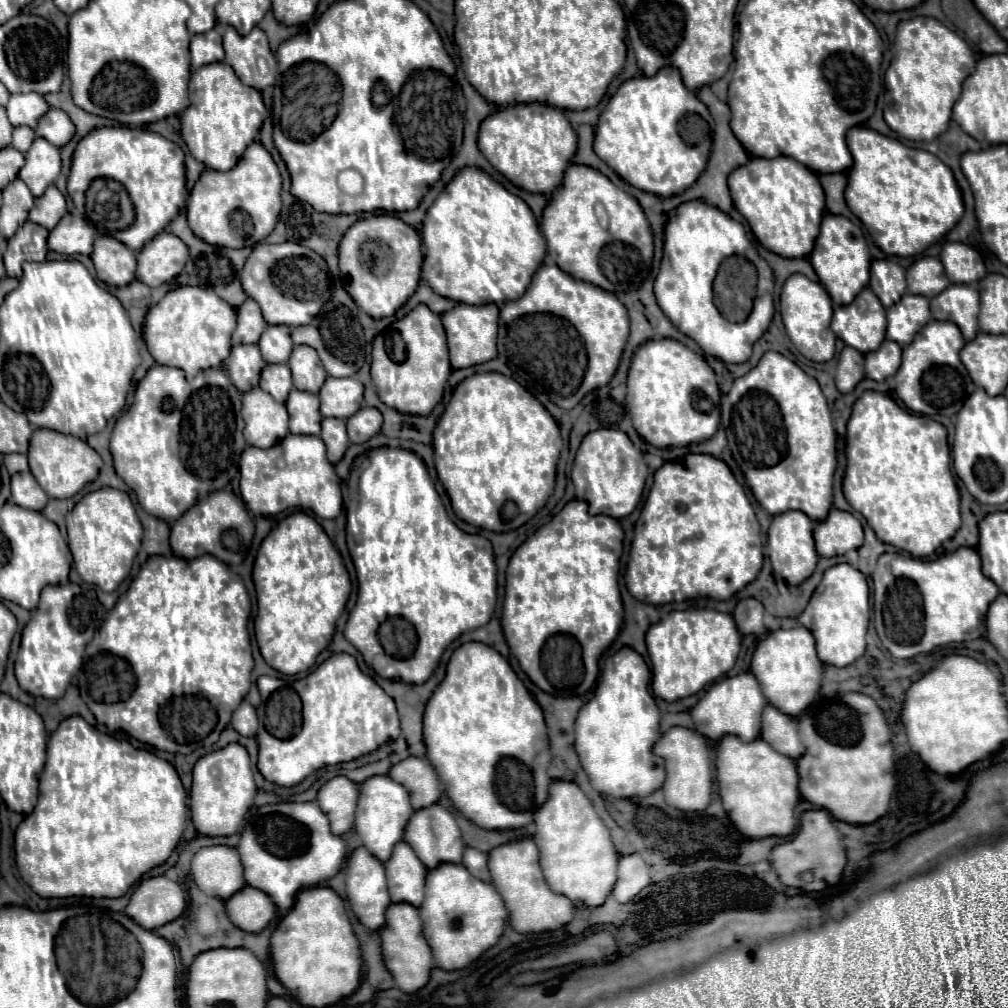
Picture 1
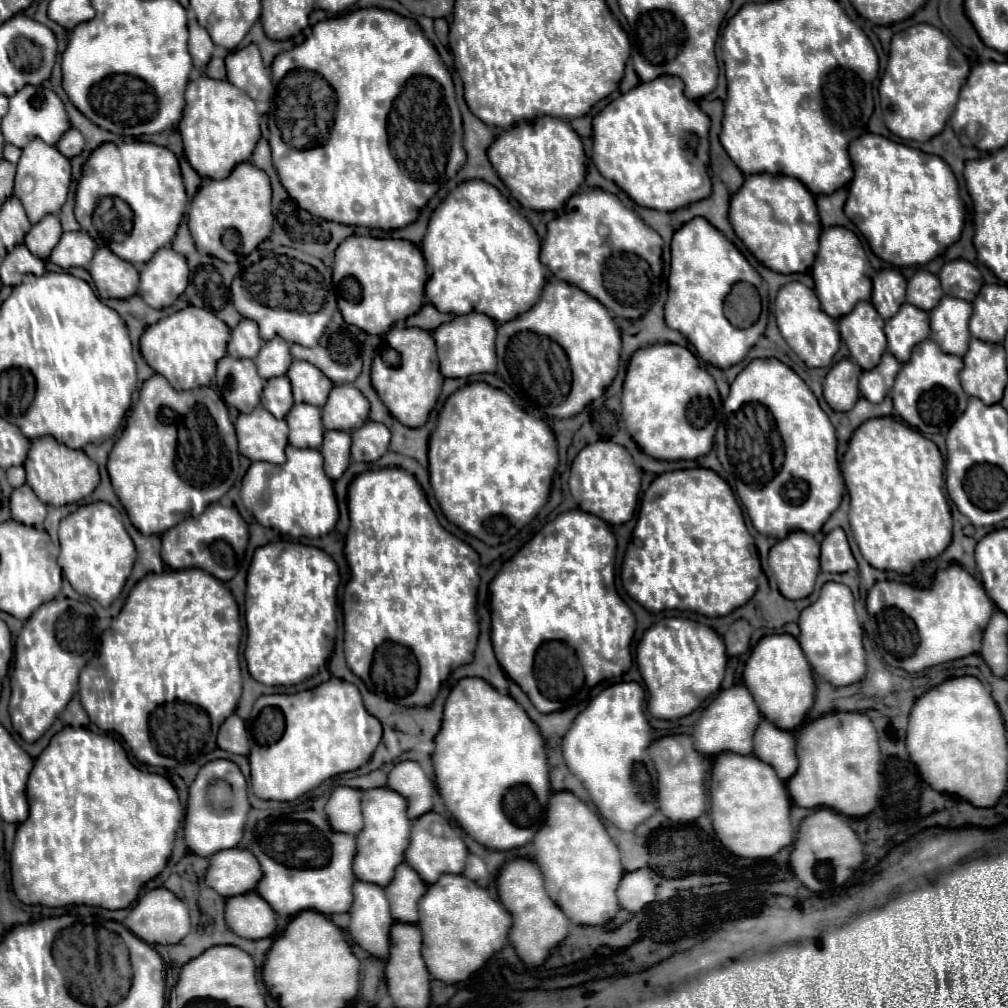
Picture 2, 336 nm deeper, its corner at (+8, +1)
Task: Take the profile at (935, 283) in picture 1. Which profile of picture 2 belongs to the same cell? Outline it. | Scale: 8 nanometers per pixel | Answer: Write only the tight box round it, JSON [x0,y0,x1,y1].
[907,271,943,311]

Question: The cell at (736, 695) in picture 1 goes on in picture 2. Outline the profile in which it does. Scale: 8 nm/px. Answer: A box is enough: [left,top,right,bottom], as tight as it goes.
[693,685,761,755]

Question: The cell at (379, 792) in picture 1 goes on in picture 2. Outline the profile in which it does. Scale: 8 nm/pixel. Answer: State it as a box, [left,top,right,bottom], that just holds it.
[353,787,411,887]

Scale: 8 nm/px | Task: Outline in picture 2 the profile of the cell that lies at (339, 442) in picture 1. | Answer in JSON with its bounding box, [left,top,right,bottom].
[321,431,351,481]

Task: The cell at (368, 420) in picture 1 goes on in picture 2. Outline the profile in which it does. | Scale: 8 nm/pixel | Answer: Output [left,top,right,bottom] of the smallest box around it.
[351,421,391,461]

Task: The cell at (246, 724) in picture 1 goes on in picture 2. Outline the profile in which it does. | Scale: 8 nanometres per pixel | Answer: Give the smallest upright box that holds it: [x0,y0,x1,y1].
[217,713,249,755]

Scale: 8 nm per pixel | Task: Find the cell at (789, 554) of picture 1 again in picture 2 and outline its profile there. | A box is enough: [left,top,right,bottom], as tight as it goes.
[765,531,819,599]

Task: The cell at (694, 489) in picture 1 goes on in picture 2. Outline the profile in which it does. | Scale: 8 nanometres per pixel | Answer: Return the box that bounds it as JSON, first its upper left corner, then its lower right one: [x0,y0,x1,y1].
[621,467,761,617]

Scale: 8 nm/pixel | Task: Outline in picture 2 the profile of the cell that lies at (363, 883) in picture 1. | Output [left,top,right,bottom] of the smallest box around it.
[349,879,393,959]

